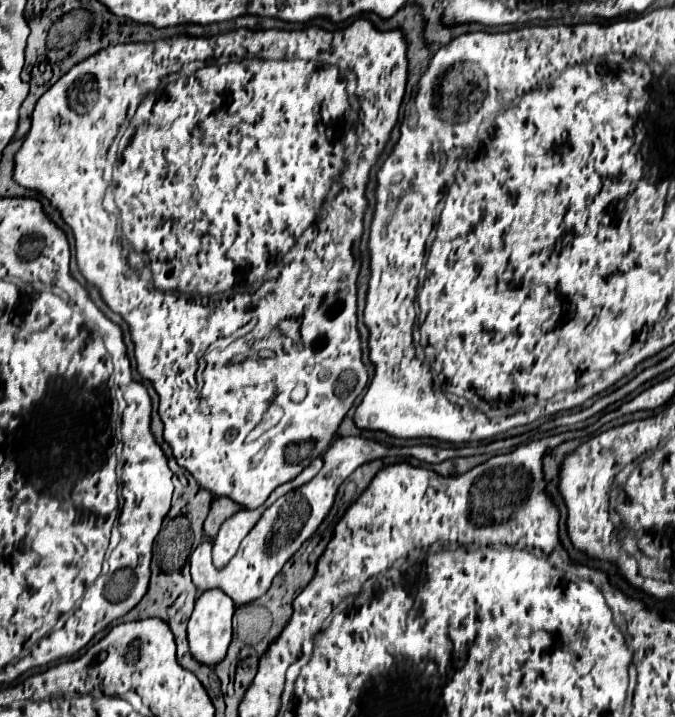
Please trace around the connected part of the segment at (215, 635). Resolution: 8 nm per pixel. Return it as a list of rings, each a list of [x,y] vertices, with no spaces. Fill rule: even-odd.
[[[212,588],[196,598],[196,608],[192,612],[192,618],[188,620],[188,642],[190,652],[198,662],[214,666],[226,656],[228,644],[232,640],[232,616],[234,616],[234,602],[222,590]]]

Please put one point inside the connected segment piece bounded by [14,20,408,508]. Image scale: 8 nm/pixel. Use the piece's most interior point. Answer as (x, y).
(242, 211)

